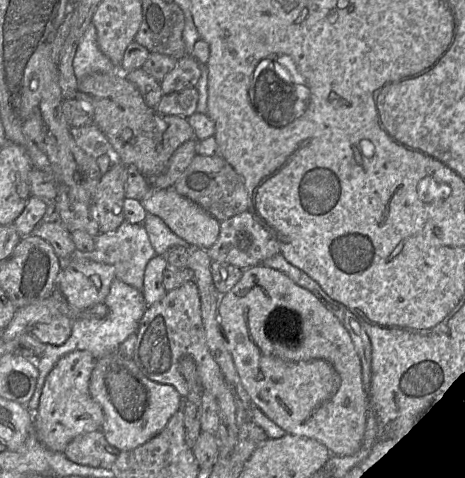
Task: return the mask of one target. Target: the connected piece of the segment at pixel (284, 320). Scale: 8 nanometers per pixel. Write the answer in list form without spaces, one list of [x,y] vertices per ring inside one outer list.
[[[257,265],[246,269],[240,281],[229,292],[221,295],[217,313],[243,387],[258,408],[287,433],[315,439],[325,445],[332,455],[351,456],[360,450],[370,414],[368,388],[362,378],[361,361],[347,329],[312,292],[297,285],[279,270]]]

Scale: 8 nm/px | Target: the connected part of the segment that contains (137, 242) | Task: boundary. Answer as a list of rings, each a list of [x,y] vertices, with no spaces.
[[[125,220],[115,231],[99,233],[94,237],[95,247],[90,252],[76,250],[70,260],[77,262],[97,262],[110,264],[115,267],[115,279],[118,279],[142,291],[144,273],[148,262],[157,255],[143,224],[131,224]]]

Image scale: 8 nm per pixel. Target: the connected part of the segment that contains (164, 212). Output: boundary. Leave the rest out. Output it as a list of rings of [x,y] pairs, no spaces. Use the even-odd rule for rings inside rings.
[[[151,188],[150,193],[141,202],[148,213],[162,219],[174,234],[190,246],[208,250],[218,239],[220,222],[199,205],[177,193],[174,188]]]

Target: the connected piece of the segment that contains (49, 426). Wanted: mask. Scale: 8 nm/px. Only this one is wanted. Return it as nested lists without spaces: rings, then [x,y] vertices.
[[[75,350],[61,357],[44,382],[40,404],[34,414],[34,426],[40,443],[63,453],[77,436],[99,430],[104,422],[101,406],[91,397],[89,383],[97,358],[86,350]]]

